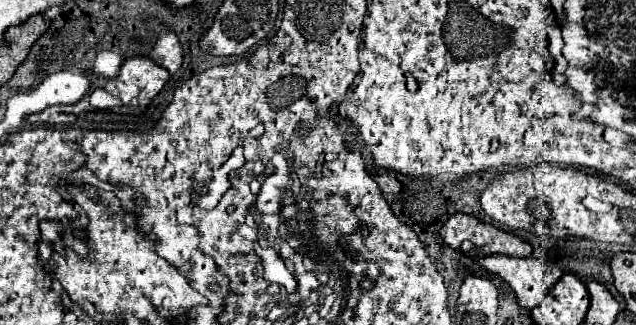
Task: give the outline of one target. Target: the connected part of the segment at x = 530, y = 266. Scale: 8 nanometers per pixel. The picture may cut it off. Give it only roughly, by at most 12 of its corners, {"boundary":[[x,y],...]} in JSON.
{"boundary":[[483,257],[525,309],[533,309],[563,271],[539,259]]}

